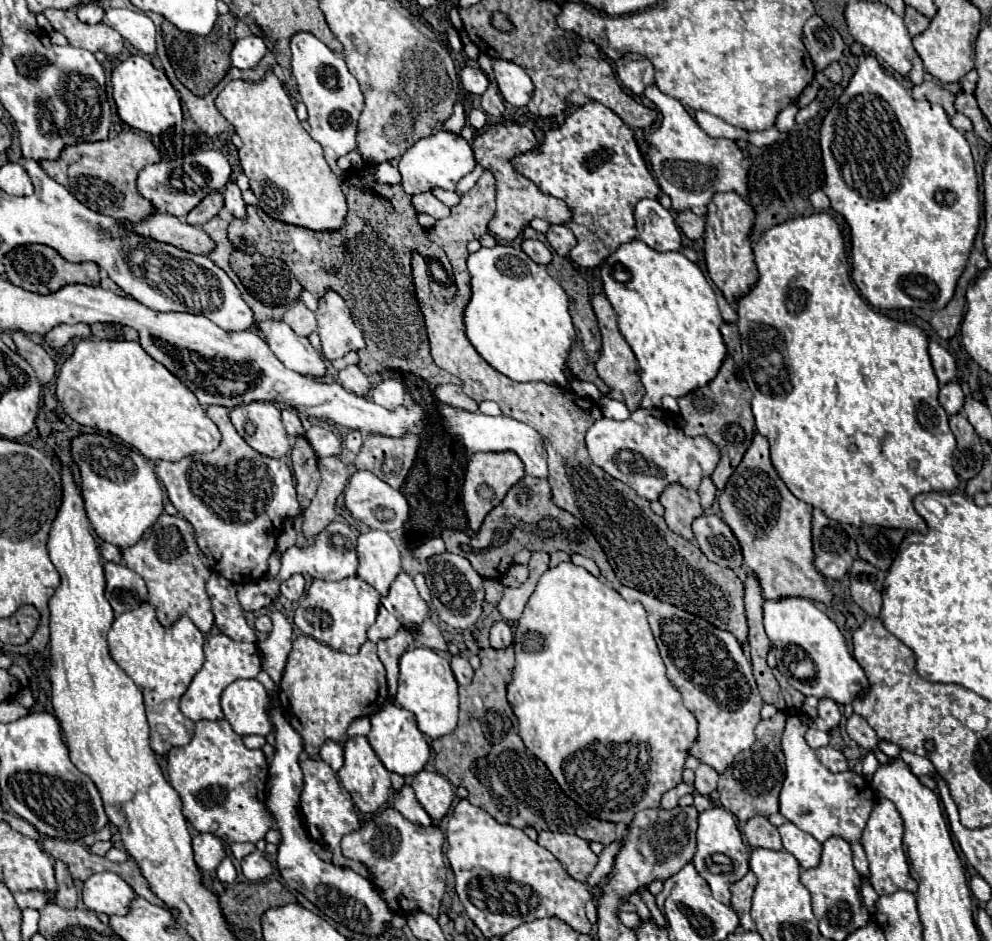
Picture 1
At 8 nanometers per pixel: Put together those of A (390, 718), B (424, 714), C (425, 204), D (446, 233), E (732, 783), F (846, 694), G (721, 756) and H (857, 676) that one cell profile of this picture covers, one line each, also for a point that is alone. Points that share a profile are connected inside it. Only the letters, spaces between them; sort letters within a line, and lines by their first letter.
A
B
C
D
E
F H
G

